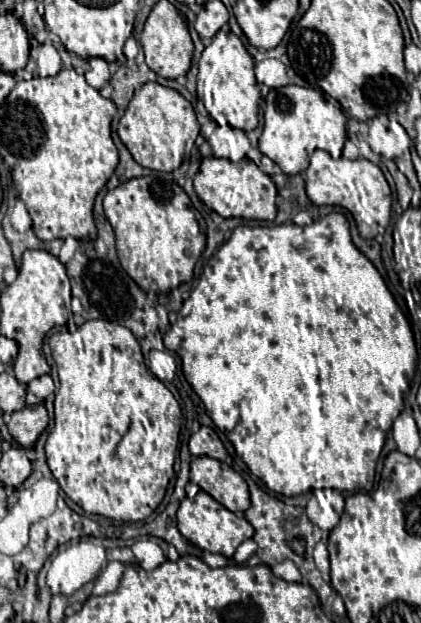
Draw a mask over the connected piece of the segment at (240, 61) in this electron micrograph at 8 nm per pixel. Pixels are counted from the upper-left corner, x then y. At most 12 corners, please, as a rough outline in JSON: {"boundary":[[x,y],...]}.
{"boundary":[[224,26],[196,93],[219,127],[258,126],[254,58]]}

